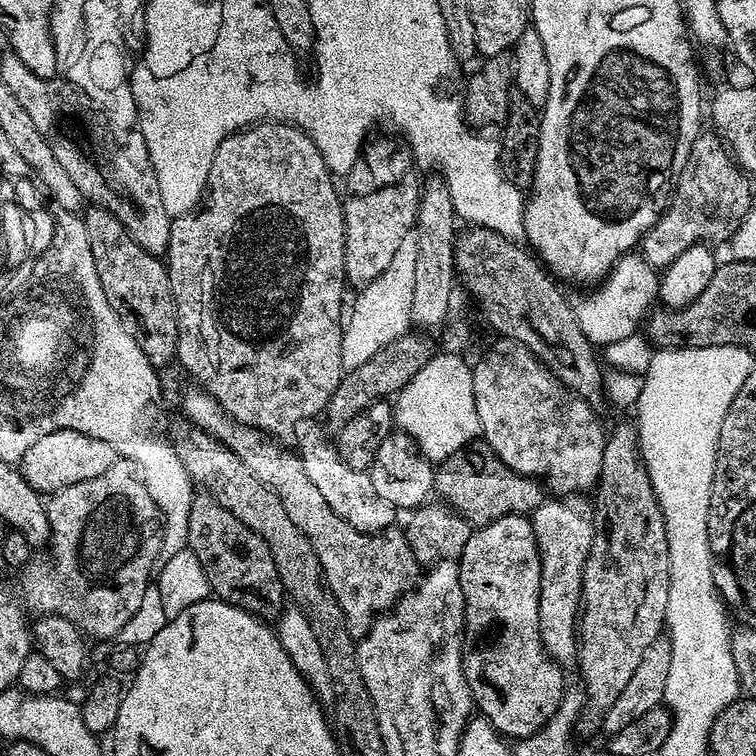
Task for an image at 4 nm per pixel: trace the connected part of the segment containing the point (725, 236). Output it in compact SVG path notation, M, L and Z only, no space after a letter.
M723 147L711 152L694 152L680 171L674 191L668 201L664 215L644 235L638 248L651 268L663 270L682 250L690 250L695 244L717 246L731 241L738 226L754 206L752 188L747 176L739 171L731 155Z

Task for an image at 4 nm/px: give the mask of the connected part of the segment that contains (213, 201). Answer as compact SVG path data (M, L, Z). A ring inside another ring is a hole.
M261 122L254 124L251 128L245 128L232 136L227 136L222 142L222 146L218 146L218 150L214 154L214 162L210 166L208 187L204 189L204 195L201 196L200 203L195 208L191 208L186 214L175 217L172 222L172 229L170 230L170 242L168 243L166 253L166 267L168 269L168 277L170 278L170 290L174 294L174 302L176 303L176 321L180 331L178 334L178 346L176 347L176 360L178 364L181 364L200 383L197 385L203 391L209 392L219 402L222 410L226 410L228 416L234 417L240 424L257 428L259 432L263 432L273 438L288 436L303 420L312 420L319 412L321 415L327 409L330 398L338 386L342 373L345 371L344 363L342 362L342 338L344 337L342 317L346 312L346 304L344 308L344 288L346 289L346 281L344 279L344 206L341 197L339 195L336 197L336 184L332 180L335 180L333 173L329 172L326 162L318 150L318 146L314 146L312 139L302 129L297 128L294 124L285 124L283 122Z

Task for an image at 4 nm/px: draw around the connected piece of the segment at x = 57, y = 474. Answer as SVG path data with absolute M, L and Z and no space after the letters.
M54 430L54 434L38 438L38 442L34 442L30 450L26 450L22 471L37 492L51 494L61 492L66 486L98 478L98 474L106 474L106 470L114 466L117 458L114 446L110 446L110 442L102 442L102 438L90 438L78 430Z

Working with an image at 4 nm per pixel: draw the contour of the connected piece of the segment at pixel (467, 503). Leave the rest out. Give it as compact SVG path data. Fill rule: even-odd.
M485 442L467 444L439 461L434 468L434 492L473 529L498 522L503 516L530 514L546 499L545 485L539 479L516 473Z

